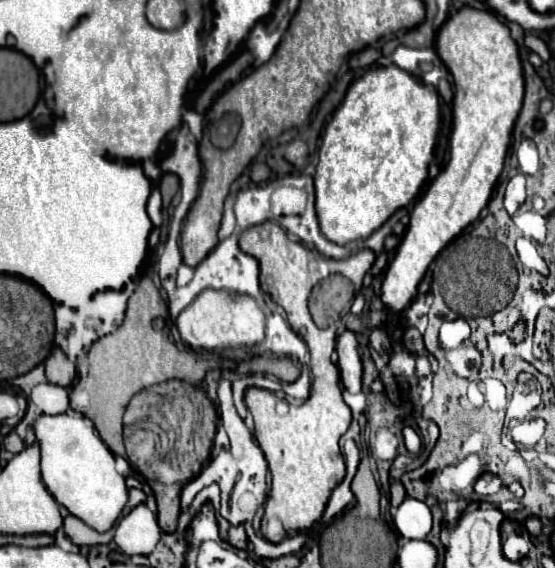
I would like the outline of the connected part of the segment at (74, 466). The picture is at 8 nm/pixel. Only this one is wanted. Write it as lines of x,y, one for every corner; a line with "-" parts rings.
42,413
34,423
34,433
40,445
42,481
54,499
88,527
108,531
128,501
128,489
114,467
114,455
98,437
94,423
80,413

